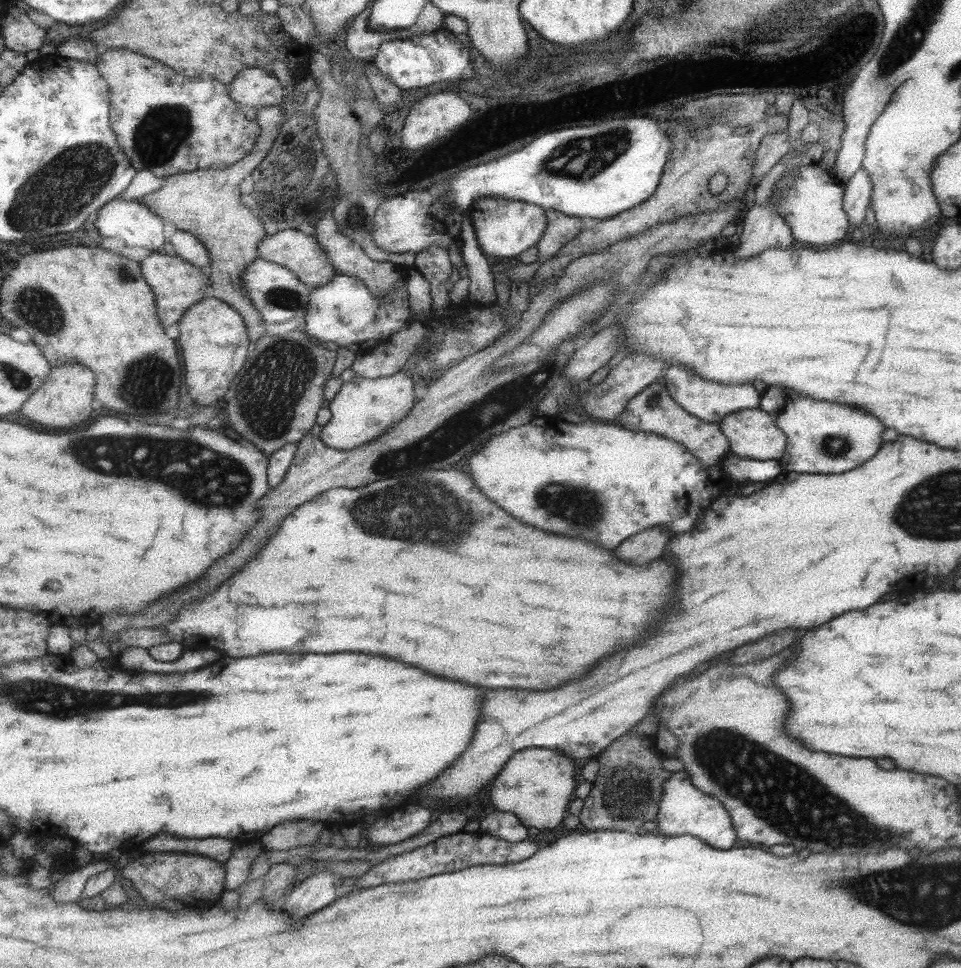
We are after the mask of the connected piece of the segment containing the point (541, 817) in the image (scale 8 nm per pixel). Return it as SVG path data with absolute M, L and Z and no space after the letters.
M527 748L517 754L513 754L511 762L505 762L501 768L501 774L491 784L491 804L494 810L499 812L511 812L526 828L555 828L567 810L567 804L571 802L573 790L575 790L575 776L573 776L573 762L565 758L557 750L537 750Z

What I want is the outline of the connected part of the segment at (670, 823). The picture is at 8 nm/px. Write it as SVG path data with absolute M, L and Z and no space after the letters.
M675 771L663 784L663 797L660 798L660 808L657 809L656 819L659 834L663 836L679 836L691 834L709 842L709 846L717 846L719 850L733 848L736 831L732 827L731 816L724 809L721 801L703 794L692 785L685 771Z

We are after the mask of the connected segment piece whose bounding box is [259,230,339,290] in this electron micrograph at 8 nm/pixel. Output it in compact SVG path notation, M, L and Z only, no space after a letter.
M283 230L269 235L260 244L260 256L262 259L276 262L289 270L296 272L301 282L307 283L313 290L325 286L335 280L338 270L333 266L328 252L321 246L315 235L304 234L299 230Z

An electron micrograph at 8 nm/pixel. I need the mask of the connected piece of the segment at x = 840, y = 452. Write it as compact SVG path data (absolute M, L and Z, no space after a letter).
M793 391L787 392L787 401L775 422L787 438L787 448L778 460L781 471L809 474L841 474L861 466L873 457L883 444L883 424L849 404L819 402L803 398Z

